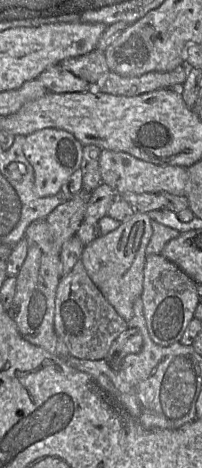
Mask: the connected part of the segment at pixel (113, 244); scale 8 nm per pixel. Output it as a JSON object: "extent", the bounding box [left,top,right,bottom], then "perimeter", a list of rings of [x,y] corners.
{"extent":[81,212,151,322],"perimeter":[[[135,212],[129,220],[108,234],[98,236],[82,251],[81,260],[87,274],[126,322],[132,318],[133,304],[143,292],[146,247],[151,236],[151,219],[146,213]]]}

